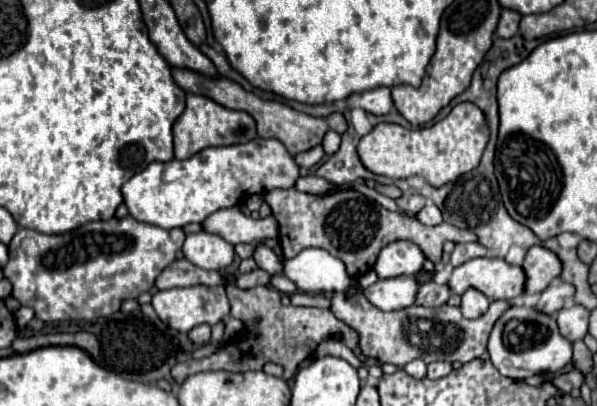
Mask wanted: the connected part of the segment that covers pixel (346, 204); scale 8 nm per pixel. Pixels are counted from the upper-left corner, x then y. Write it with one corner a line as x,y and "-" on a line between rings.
291,187
291,189
267,191
265,201
273,209
273,217
279,223
279,245
285,259
293,259
299,251
307,247
323,247
331,255
345,261
351,277
365,275
375,265
379,251
391,241
399,241
399,239
413,241
415,245
421,247
425,257
433,261
441,257
445,241
453,241
453,243
479,241
477,235
473,235
473,231
465,231
449,223
425,227
417,219
409,219
401,213
387,211
377,201
357,191
337,191
333,195
315,197

